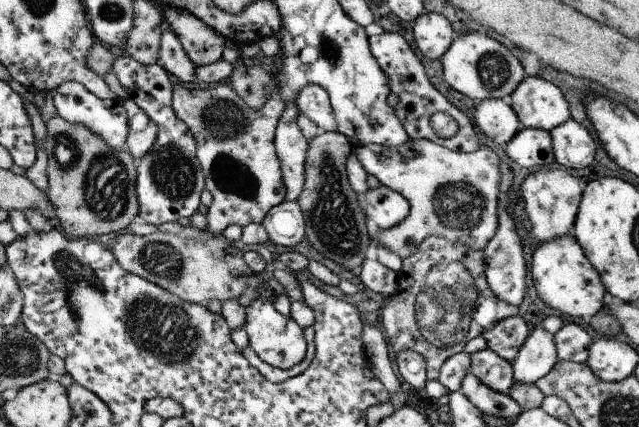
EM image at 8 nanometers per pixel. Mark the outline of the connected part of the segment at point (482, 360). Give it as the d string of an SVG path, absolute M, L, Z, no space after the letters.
M488 347L471 355L470 371L484 385L504 395L509 395L515 381L512 364Z

